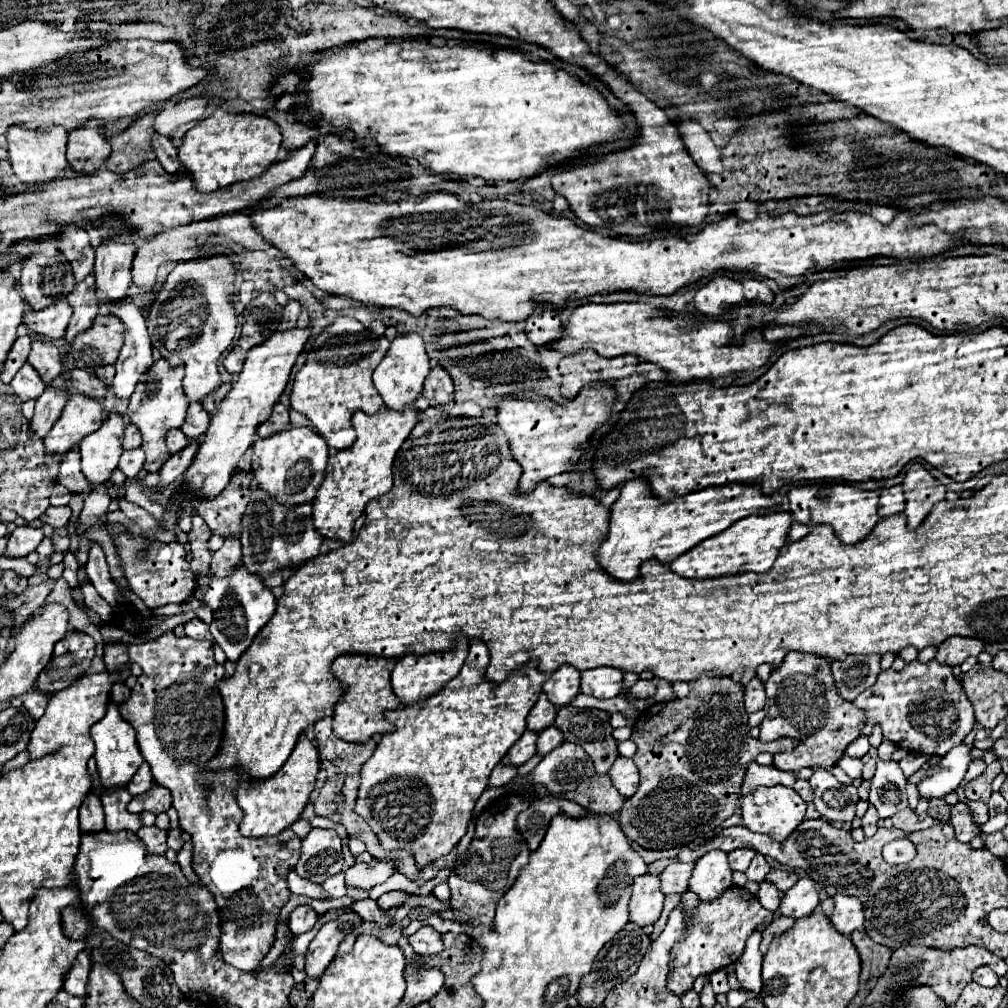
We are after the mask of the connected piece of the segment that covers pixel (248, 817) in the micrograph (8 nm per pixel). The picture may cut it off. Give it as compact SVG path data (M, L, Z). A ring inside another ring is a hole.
M304 732L300 734L288 762L274 776L266 780L252 780L252 778L248 780L248 774L244 772L240 776L240 784L236 790L238 806L244 810L244 820L240 824L242 836L256 836L256 838L276 836L282 830L286 830L290 824L294 824L300 818L308 802L308 796L316 788L318 772L320 772L318 750Z

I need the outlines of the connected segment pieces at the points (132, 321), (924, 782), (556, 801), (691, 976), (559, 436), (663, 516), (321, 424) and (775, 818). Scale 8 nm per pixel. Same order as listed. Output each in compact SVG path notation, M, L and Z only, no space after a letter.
M128 298L122 300L120 304L102 304L100 314L114 314L118 316L128 332L126 332L126 342L120 352L120 358L116 362L116 376L112 382L112 390L116 398L128 400L140 382L140 376L148 372L148 368L154 364L152 360L152 346L150 346L150 336L146 330L144 316L132 304Z
M966 744L954 746L916 784L918 798L932 800L932 798L944 798L946 794L954 792L960 786L960 782L964 780L968 764L970 764L970 746L966 746Z
M542 796L542 798L536 798L532 800L532 804L522 810L516 818L516 828L518 832L522 834L522 838L526 840L528 844L528 850L536 850L546 834L546 828L552 820L552 816L556 814L568 814L568 816L584 816L586 810L576 804L576 802L570 802L562 796Z
M728 888L720 898L712 902L698 902L694 916L690 918L688 932L678 940L670 950L670 974L668 974L668 990L676 996L692 990L692 982L702 974L712 974L720 968L734 964L742 952L746 938L758 928L762 922L770 922L772 914L766 908L760 908L760 902L754 894L744 888Z
M608 382L584 388L574 400L558 404L550 398L544 400L514 400L506 398L498 406L498 426L510 440L512 456L524 468L520 478L520 492L532 492L538 482L550 476L570 472L590 446L592 434L610 418L616 392Z
M640 476L640 478L630 480L622 486L620 498L612 506L610 532L608 532L608 538L598 548L598 562L616 580L630 582L630 580L638 578L638 570L640 570L642 562L658 560L662 564L670 564L680 554L692 550L702 540L720 534L722 530L726 530L734 522L738 522L740 518L746 518L760 508L778 510L778 504L770 496L766 496L758 484L732 482L732 484L724 484L724 486L710 486L710 488L704 488L704 490L698 490L698 492L692 492L692 494L686 494L686 496L680 496L680 498L674 498L674 500L658 500L650 490L648 480L644 480L644 476Z
M376 358L354 360L342 366L338 364L326 366L326 362L308 360L294 378L290 406L312 422L312 426L328 442L328 446L336 450L346 450L356 440L354 428L350 424L352 414L356 410L362 410L366 414L376 414L384 408L384 402L380 400L380 394L372 384L372 372L376 366L378 366Z
M760 786L754 792L740 796L740 816L744 820L744 826L752 832L760 832L770 836L772 840L786 840L796 826L806 818L806 802L796 794L794 788L788 786Z

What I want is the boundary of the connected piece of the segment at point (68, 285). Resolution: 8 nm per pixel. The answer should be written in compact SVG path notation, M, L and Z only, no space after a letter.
M46 240L36 242L34 250L40 250L40 252L30 254L30 258L22 262L20 292L22 292L22 298L28 302L28 306L32 310L42 310L42 308L54 304L58 298L68 296L76 282L74 282L74 276L72 276L72 266L68 264L68 260L64 258L64 254L60 250L56 250Z

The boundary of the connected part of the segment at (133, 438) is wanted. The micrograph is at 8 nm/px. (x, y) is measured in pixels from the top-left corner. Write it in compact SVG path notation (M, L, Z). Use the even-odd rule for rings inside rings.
M128 424L126 426L126 432L124 432L124 448L130 450L130 448L140 448L142 444L142 436L140 436L140 430L134 426L134 424Z

